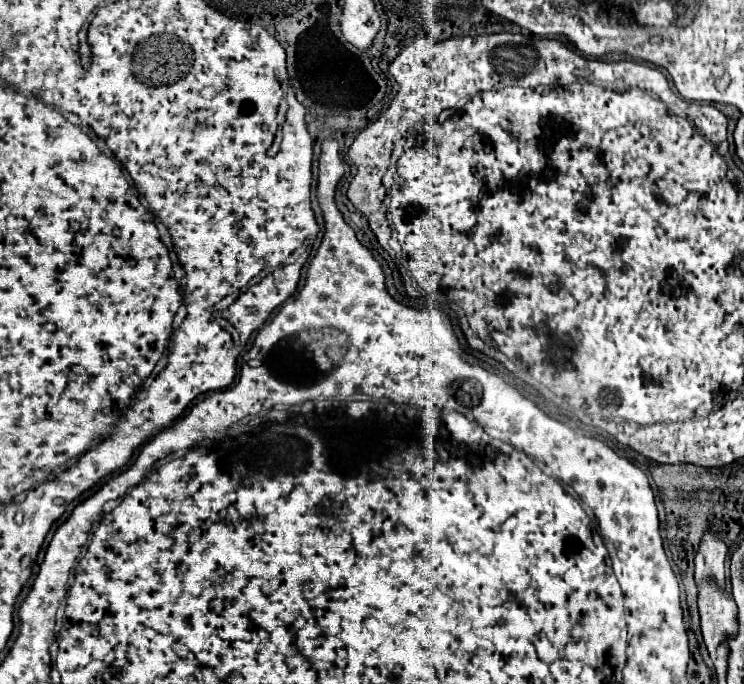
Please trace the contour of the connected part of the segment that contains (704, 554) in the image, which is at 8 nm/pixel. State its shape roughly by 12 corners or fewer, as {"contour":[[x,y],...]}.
{"contour":[[714,527],[696,553],[696,581],[712,575],[724,583],[726,543]]}

